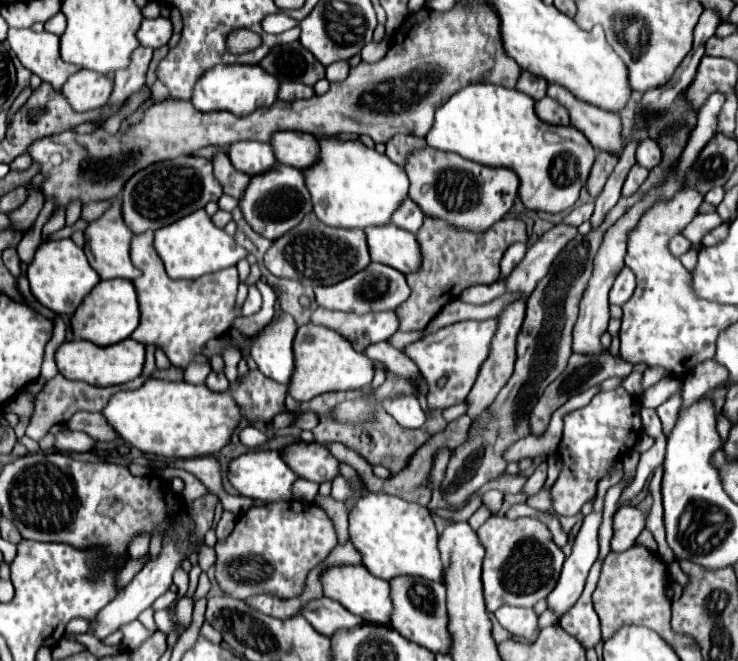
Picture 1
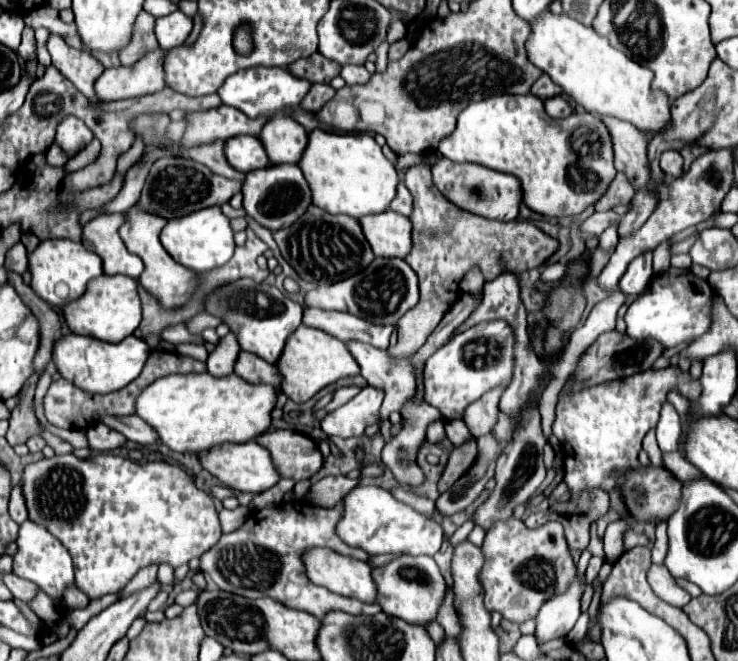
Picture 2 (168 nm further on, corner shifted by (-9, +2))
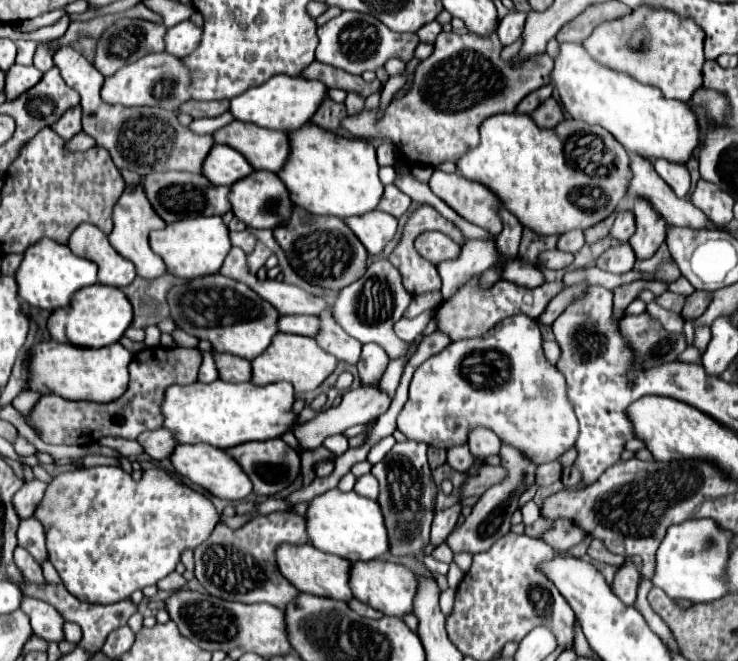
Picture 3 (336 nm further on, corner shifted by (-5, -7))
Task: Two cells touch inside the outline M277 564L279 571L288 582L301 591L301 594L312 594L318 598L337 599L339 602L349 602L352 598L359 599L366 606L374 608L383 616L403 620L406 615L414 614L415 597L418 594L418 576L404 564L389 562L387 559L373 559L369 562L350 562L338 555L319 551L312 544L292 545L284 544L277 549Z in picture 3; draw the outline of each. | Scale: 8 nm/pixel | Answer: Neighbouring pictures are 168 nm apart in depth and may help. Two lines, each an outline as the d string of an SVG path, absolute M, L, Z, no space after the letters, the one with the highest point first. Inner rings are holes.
M284 544L277 549L277 564L282 576L298 588L301 594L312 594L318 598L337 599L339 602L349 602L354 598L351 589L353 562L350 562L349 559L319 551L312 544Z
M373 559L369 562L353 562L351 570L351 589L355 599L374 608L383 616L403 620L414 614L415 597L418 594L418 576L404 564L389 562L387 559Z

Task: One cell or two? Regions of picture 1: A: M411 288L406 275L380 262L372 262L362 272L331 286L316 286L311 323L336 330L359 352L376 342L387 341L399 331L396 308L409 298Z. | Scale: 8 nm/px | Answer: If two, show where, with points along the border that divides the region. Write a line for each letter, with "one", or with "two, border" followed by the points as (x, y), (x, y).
A: two, border (315, 306), (355, 311), (357, 313), (382, 310), (395, 311)

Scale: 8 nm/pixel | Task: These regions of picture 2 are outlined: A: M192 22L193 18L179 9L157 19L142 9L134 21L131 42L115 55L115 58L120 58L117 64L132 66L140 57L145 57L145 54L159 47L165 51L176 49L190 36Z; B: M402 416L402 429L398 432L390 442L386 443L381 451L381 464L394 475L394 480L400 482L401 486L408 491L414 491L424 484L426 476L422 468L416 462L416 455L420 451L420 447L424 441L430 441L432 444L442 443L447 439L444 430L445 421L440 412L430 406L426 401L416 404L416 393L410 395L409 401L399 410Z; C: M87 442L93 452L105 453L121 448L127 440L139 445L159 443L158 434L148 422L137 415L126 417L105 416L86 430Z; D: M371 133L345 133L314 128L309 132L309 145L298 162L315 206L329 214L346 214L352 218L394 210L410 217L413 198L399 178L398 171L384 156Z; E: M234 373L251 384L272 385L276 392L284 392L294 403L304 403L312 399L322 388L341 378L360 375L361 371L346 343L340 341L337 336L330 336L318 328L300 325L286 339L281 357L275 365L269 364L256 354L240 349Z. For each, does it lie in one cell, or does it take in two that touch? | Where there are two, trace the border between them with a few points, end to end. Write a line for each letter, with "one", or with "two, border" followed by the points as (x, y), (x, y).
A: two, border (157, 19), (154, 22), (154, 37), (159, 46)
B: two, border (442, 420), (434, 420), (426, 427), (427, 440)
C: two, border (100, 422), (113, 427), (127, 439)
D: two, border (401, 180), (396, 186), (395, 196), (388, 204), (389, 208)
E: two, border (275, 364), (277, 372), (281, 377), (280, 391)

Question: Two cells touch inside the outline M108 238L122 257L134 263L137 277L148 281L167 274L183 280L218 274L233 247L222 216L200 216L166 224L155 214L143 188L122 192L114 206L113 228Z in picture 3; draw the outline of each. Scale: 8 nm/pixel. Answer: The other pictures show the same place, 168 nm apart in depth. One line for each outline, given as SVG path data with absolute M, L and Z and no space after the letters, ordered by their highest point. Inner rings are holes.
M135 188L133 191L122 192L113 211L113 228L108 234L109 242L122 257L134 263L137 277L148 281L155 281L167 275L164 260L161 259L149 244L149 233L153 230L160 230L166 227L165 221L155 214L154 208L146 198L143 188Z
M200 216L167 224L164 229L149 233L152 251L164 260L167 274L183 280L194 280L218 274L229 254L231 244L229 229L222 216Z

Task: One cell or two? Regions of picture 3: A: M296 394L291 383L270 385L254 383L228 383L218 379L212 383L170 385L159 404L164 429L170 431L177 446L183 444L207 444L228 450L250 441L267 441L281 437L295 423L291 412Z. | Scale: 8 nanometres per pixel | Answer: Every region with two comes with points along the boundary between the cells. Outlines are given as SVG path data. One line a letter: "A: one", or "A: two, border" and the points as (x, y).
A: one

